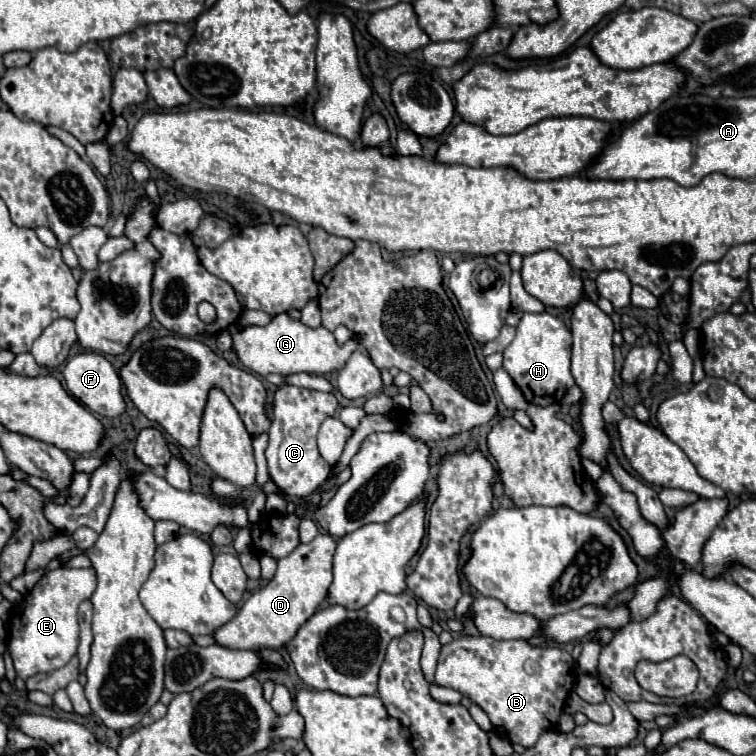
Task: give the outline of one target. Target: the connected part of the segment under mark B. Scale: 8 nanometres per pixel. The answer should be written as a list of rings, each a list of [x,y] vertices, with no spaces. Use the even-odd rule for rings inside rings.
[[[459,637],[441,647],[435,681],[467,695],[489,715],[493,731],[523,747],[535,745],[539,735],[557,727],[565,699],[577,679],[575,659],[563,647],[531,647],[525,641],[497,641],[491,637]]]

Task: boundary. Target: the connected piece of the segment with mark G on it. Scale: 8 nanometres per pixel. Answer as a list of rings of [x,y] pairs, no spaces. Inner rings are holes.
[[[279,313],[271,317],[271,323],[257,327],[239,327],[239,325],[229,325],[227,331],[233,337],[233,351],[237,353],[239,361],[253,373],[257,375],[269,375],[269,373],[279,373],[279,375],[289,375],[289,373],[315,373],[315,375],[325,375],[335,369],[341,369],[345,361],[351,357],[355,349],[361,349],[361,343],[357,337],[349,339],[345,345],[337,345],[335,337],[331,331],[325,327],[311,329],[303,325],[301,321],[293,319],[289,313]]]

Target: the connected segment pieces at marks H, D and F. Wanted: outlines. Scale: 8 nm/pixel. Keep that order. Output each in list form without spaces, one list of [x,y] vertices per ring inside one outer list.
[[[547,311],[523,313],[517,325],[515,339],[503,351],[503,369],[521,389],[525,401],[541,407],[559,403],[563,395],[575,385],[575,379],[569,373],[569,361],[571,361],[571,331],[559,317]]]
[[[319,533],[311,543],[299,545],[291,555],[277,563],[273,579],[259,591],[255,591],[241,607],[241,611],[223,627],[219,627],[213,637],[219,645],[231,649],[279,649],[289,643],[297,629],[327,601],[327,589],[333,581],[331,561],[337,541]]]
[[[85,351],[71,357],[63,369],[63,377],[67,383],[69,393],[79,399],[87,409],[103,415],[103,417],[117,417],[125,409],[125,401],[121,395],[121,379],[113,365],[95,351]]]

